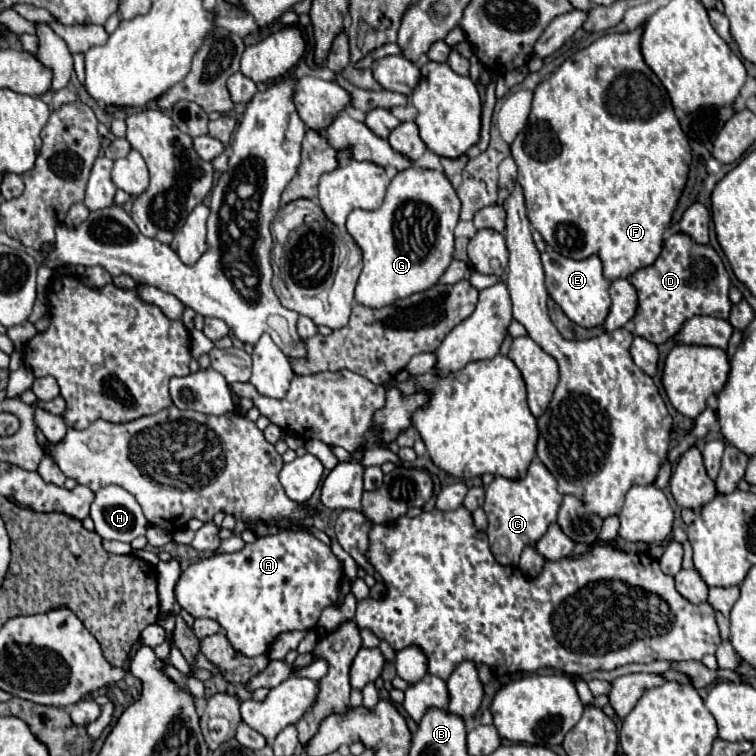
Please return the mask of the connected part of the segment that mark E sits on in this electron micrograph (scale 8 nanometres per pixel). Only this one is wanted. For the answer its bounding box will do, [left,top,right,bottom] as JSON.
[541,248,611,328]

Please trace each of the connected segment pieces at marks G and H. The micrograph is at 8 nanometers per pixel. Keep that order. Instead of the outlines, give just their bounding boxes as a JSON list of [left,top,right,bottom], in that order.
[[347,166,461,308],[91,486,149,544]]

